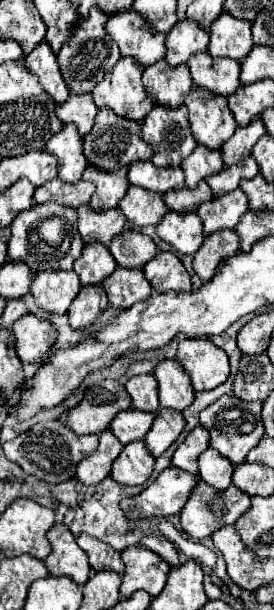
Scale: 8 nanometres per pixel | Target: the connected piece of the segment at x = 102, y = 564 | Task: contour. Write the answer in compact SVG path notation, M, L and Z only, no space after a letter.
M86 534L78 536L76 540L78 540L78 546L88 554L90 566L94 570L112 570L120 576L124 574L124 562L120 558L120 552L114 550L110 544L96 540L96 538L90 538Z

